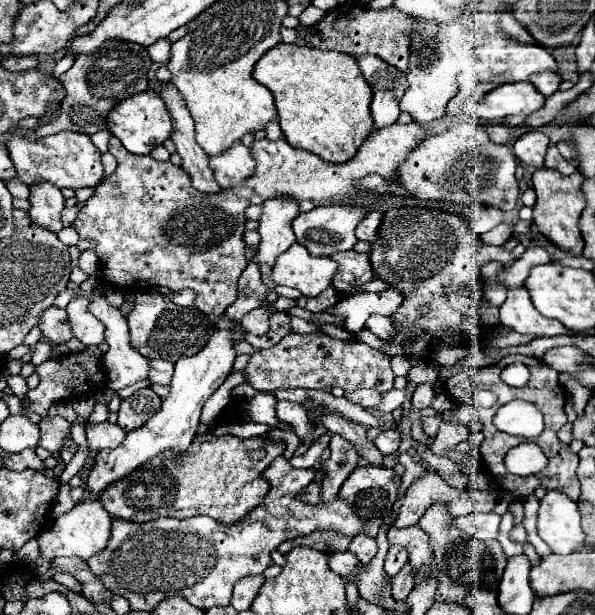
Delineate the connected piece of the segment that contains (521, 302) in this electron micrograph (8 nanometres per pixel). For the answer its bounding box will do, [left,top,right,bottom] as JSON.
[499,286,573,338]

